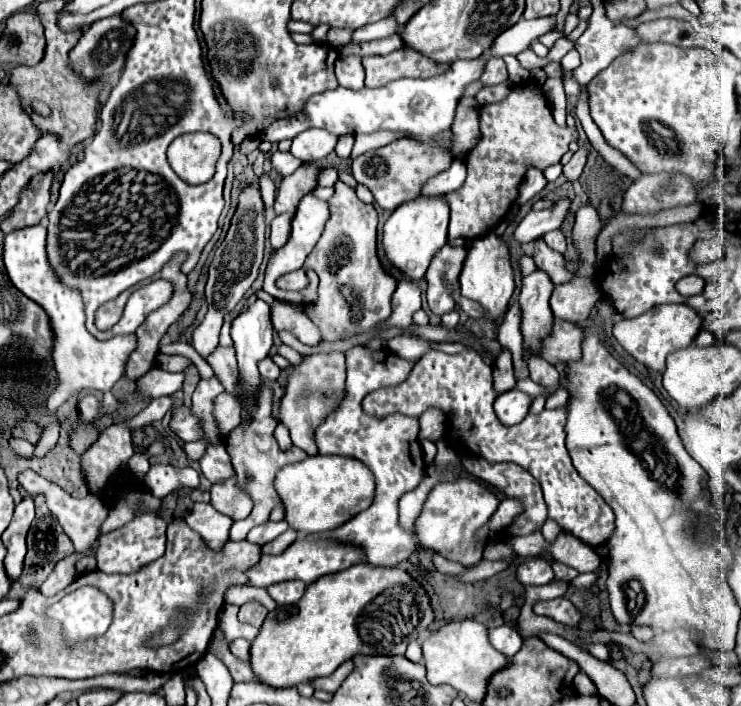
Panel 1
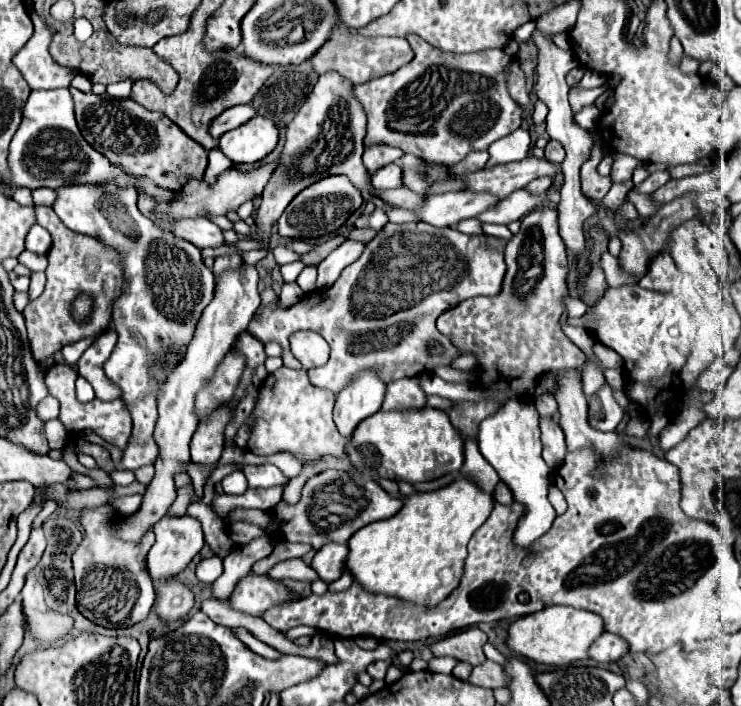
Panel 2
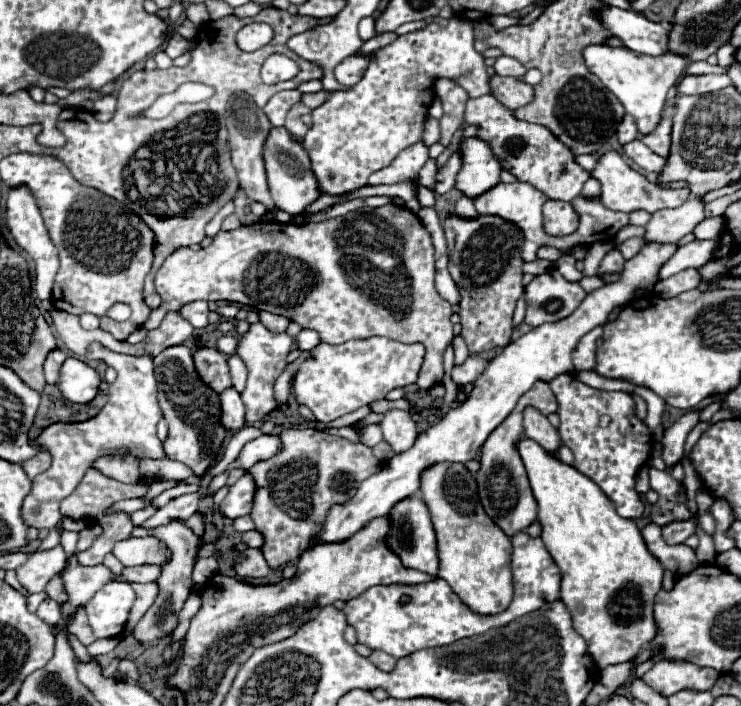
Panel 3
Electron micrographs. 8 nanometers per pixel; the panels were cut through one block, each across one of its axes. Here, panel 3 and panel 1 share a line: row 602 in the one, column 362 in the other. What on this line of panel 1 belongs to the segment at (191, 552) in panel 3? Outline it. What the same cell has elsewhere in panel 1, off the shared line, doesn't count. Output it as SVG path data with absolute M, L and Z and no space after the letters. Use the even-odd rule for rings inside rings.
M402 138L402 140L396 140L388 146L382 146L382 148L376 148L376 150L370 150L370 152L356 156L352 160L352 174L354 174L356 182L370 188L370 192L374 194L374 200L380 204L380 208L392 212L400 204L420 196L422 186L432 176L448 170L452 160L454 160L452 152L448 152L448 150L440 152L440 148L432 148L430 144L420 144L418 140ZM380 164L384 164L382 170L380 170Z

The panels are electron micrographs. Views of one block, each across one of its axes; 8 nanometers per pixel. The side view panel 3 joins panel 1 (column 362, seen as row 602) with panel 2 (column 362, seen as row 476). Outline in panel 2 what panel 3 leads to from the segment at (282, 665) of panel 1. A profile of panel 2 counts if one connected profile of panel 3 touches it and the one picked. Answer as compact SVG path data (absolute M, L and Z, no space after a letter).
M466 476L454 480L446 488L412 494L404 500L404 506L396 516L382 522L372 522L360 528L348 540L350 552L346 558L346 568L354 576L354 582L360 584L366 592L378 592L378 594L394 596L412 604L434 608L460 584L460 578L464 574L466 544L472 538L472 534L484 524L484 518L490 514L492 504L494 504L494 496L482 492Z

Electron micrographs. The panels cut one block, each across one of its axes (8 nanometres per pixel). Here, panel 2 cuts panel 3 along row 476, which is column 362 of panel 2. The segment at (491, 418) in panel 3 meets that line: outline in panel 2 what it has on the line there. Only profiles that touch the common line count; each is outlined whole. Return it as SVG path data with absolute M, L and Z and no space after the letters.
M374 368L360 370L338 394L336 408L334 408L334 420L338 430L350 438L356 426L376 414L382 408L386 394L386 382L378 378L378 372Z

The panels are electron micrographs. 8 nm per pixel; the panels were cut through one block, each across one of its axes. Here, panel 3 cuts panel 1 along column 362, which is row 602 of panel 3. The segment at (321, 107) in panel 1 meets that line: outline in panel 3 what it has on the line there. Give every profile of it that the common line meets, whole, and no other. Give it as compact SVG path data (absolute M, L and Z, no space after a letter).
M110 582L98 590L86 604L90 628L96 638L112 638L126 626L128 612L134 604L134 590L124 582Z

